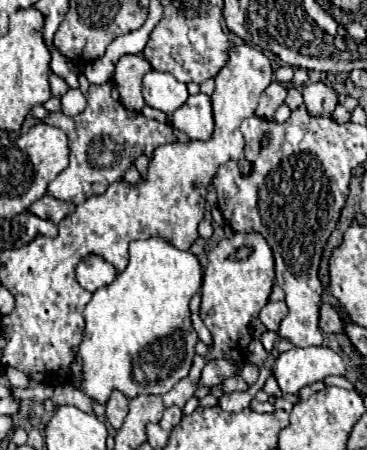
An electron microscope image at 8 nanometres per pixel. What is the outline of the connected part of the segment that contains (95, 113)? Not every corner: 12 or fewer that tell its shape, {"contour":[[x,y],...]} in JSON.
{"contour":[[112,81],[90,85],[78,117],[44,123],[70,141],[48,195],[76,205],[122,181],[136,157],[176,141],[128,111]]}

